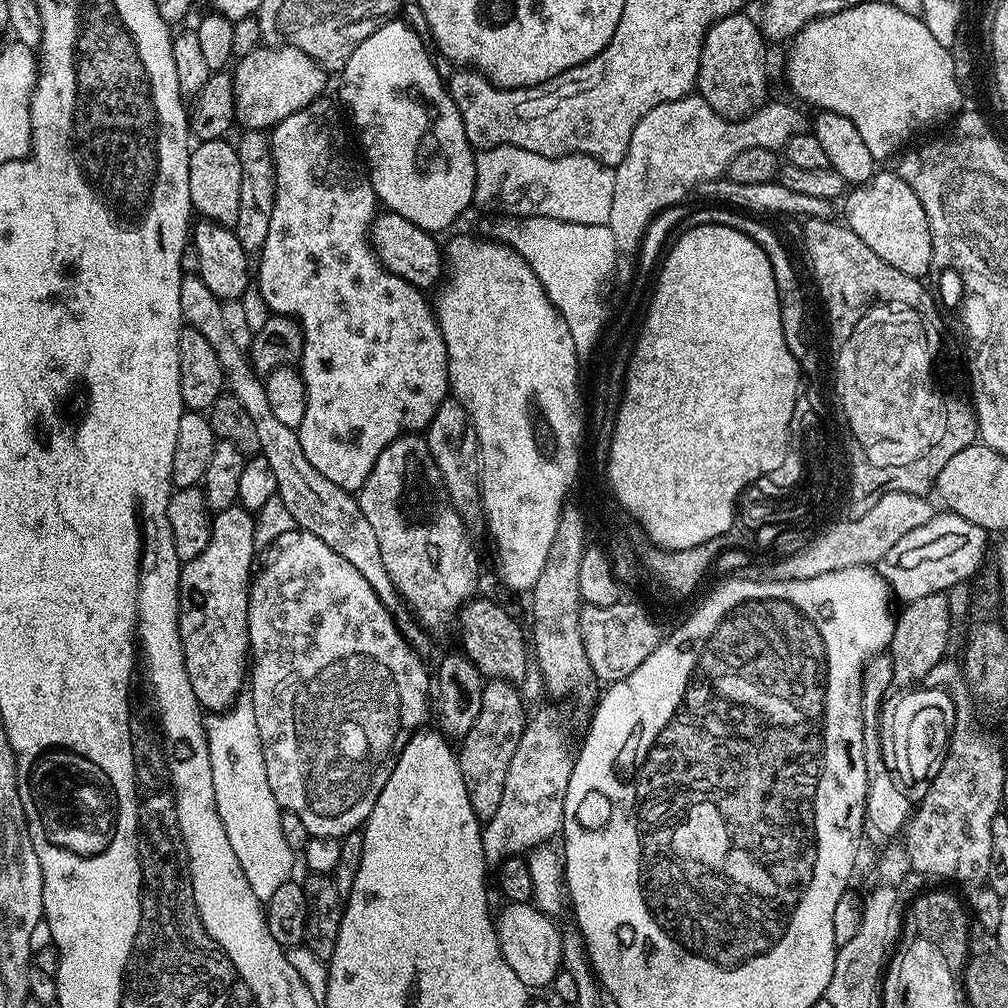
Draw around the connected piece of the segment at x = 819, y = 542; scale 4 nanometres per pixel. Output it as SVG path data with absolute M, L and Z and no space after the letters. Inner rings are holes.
M906 493L885 494L862 518L854 522L839 523L831 527L822 538L815 540L807 549L778 568L781 580L818 578L818 574L830 574L847 568L866 568L879 565L898 541L906 538L910 530L926 526L934 514L933 501L928 496Z

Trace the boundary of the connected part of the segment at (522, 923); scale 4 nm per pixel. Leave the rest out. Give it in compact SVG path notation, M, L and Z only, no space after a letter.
M531 902L527 904L509 903L504 907L508 908L502 909L500 916L498 912L494 923L496 937L500 943L500 953L506 966L510 966L510 970L514 970L514 974L518 974L520 981L529 990L544 987L547 989L562 968L564 959L562 933L560 934L559 930L552 925L555 924L553 919Z

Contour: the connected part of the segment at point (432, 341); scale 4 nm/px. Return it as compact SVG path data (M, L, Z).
M328 98L318 99L310 106L290 114L290 118L278 122L270 132L270 147L272 163L276 165L276 193L270 214L270 230L266 230L266 242L258 253L260 261L257 264L255 261L254 264L254 288L268 307L269 313L295 318L300 331L304 333L304 349L298 361L298 371L304 382L304 413L298 429L302 454L306 454L306 462L310 462L310 466L314 466L314 470L318 470L322 478L334 482L334 486L356 494L366 482L378 454L382 454L382 450L386 450L386 446L390 446L390 442L394 442L398 437L427 429L438 406L449 395L446 342L440 333L439 324L436 323L433 305L424 301L425 293L412 284L407 284L393 272L387 272L376 259L376 253L370 243L370 229L378 215L376 191L372 189L372 181L369 180L361 161L352 157L352 152L348 149L348 136L344 133L344 124Z

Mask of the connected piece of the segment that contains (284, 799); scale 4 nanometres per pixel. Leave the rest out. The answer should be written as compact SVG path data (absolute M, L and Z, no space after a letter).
M293 531L279 545L276 557L255 573L248 594L248 651L250 653L250 695L254 702L254 718L258 718L258 738L262 738L262 754L266 762L266 778L270 782L270 790L285 812L293 812L302 820L309 837L331 836L342 838L347 832L355 832L367 820L370 810L374 810L374 802L378 802L378 794L386 786L386 778L390 778L396 759L404 743L412 737L412 733L421 727L424 719L430 716L430 676L424 673L418 657L412 653L413 645L405 640L393 613L384 607L374 594L370 582L346 562L326 542L314 538L309 532Z

